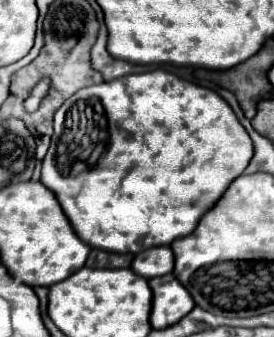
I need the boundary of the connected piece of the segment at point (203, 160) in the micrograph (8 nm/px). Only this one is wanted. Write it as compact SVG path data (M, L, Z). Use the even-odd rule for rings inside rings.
M154 70L148 74L136 74L136 76L124 76L118 80L110 82L102 82L96 86L88 86L84 90L80 90L76 96L72 96L72 100L66 100L60 110L54 114L54 134L52 134L52 142L50 148L42 160L42 184L46 188L50 188L56 196L60 196L60 206L70 222L70 226L74 228L76 236L86 242L92 248L100 248L100 250L108 250L108 252L118 252L118 254L138 254L146 248L154 248L154 246L168 246L172 244L176 238L188 236L200 222L202 214L222 198L222 194L228 190L228 186L246 170L248 162L252 158L252 140L248 136L248 132L244 130L244 126L238 122L234 110L228 106L228 102L216 94L210 88L186 82L174 74L168 74L164 70ZM90 96L98 96L94 100L100 100L104 116L98 116L98 110L90 110Z

